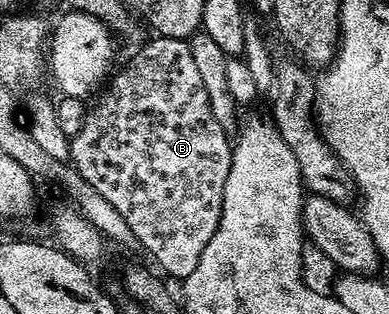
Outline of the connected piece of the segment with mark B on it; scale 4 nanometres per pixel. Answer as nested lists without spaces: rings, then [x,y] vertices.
[[[160,35],[154,36],[152,39],[154,41],[147,42],[130,59],[126,69],[119,70],[120,68],[118,68],[108,78],[107,84],[104,86],[105,94],[98,99],[94,109],[92,106],[86,112],[83,127],[79,127],[79,131],[71,138],[70,162],[77,168],[79,175],[83,175],[83,179],[87,179],[87,183],[91,183],[91,187],[95,187],[95,191],[99,191],[99,195],[103,195],[103,199],[107,199],[107,203],[111,203],[111,207],[115,207],[115,211],[119,211],[119,215],[123,215],[123,219],[127,219],[127,227],[131,227],[131,231],[135,231],[135,239],[139,239],[141,249],[149,252],[161,264],[160,272],[166,278],[184,279],[187,275],[191,275],[191,271],[195,271],[195,266],[199,263],[199,255],[203,255],[203,247],[207,247],[207,243],[211,243],[211,235],[215,235],[215,231],[219,227],[219,215],[223,211],[223,187],[227,187],[227,171],[231,171],[233,151],[230,134],[219,123],[219,119],[215,119],[215,115],[211,115],[207,87],[203,87],[203,75],[199,75],[199,70],[195,68],[195,59],[191,56],[188,40]]]

